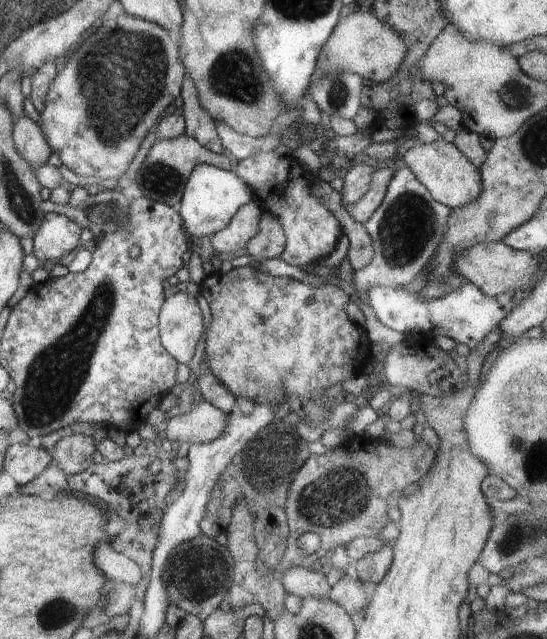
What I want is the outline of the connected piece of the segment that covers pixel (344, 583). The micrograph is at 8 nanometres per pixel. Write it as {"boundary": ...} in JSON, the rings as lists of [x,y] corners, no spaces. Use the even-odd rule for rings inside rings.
{"boundary":[[[345,575],[330,586],[328,598],[337,602],[351,617],[359,610],[366,609],[369,602],[364,586],[357,579]]]}

